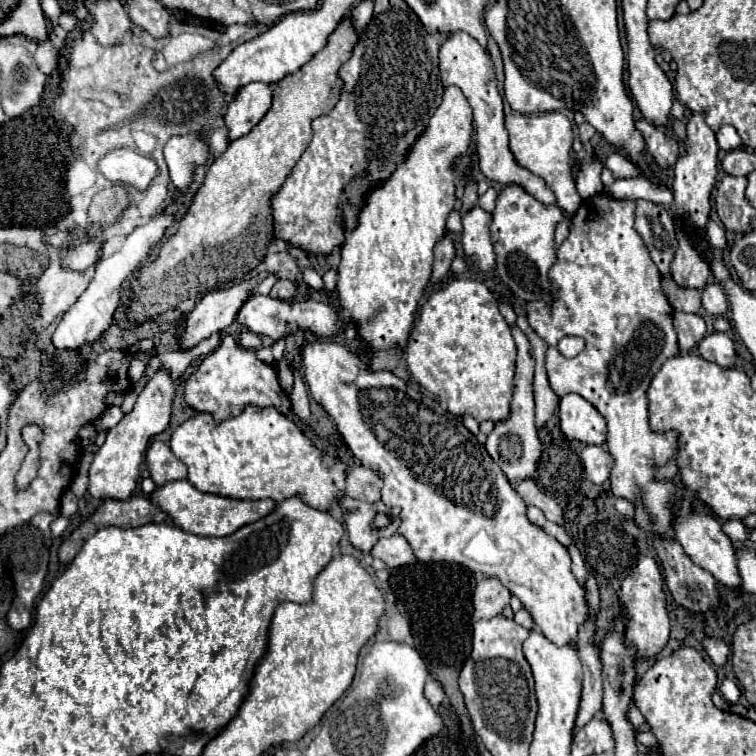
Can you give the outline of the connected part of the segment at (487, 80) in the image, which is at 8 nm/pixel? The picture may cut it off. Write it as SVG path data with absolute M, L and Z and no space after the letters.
M457 32L451 38L447 38L439 50L439 72L441 72L441 82L443 86L459 86L465 98L469 100L475 116L475 126L477 126L477 154L479 154L479 168L481 172L491 180L499 182L501 186L517 184L531 196L535 196L543 206L557 206L557 198L553 190L545 184L543 178L531 174L529 170L521 168L515 160L513 154L509 152L509 136L503 126L503 102L497 92L497 80L495 80L495 70L491 56L481 48L481 44L471 38L465 32Z

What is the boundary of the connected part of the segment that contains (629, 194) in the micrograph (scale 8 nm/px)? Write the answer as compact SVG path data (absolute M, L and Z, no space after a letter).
M635 176L635 178L619 178L615 184L607 186L605 192L617 200L635 200L645 198L653 200L655 204L669 206L673 202L673 192L661 192L661 188L653 188L649 180Z

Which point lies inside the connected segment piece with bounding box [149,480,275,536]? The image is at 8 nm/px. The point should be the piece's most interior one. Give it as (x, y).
(190, 509)

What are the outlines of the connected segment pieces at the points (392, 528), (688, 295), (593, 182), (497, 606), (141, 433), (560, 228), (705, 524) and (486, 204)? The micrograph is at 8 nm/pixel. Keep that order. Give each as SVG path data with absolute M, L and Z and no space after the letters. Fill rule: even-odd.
M345 498L343 500L343 510L345 510L345 520L347 520L347 530L349 530L349 540L355 548L359 548L361 552L369 554L369 548L383 536L393 536L397 534L397 528L401 524L399 518L399 510L397 508L389 508L383 502L357 502L353 498ZM349 508L357 508L359 512L347 512ZM377 512L385 512L391 516L391 524L387 528L375 528L375 516Z
M663 278L661 288L663 288L663 294L667 296L667 300L675 312L697 314L701 310L701 292L699 290L679 288L671 278Z
M593 160L593 164L579 166L579 170L575 174L575 184L577 184L577 192L581 194L583 200L603 192L604 186L600 174L601 162L599 160Z
M495 576L479 578L473 594L473 618L491 618L501 614L503 606L509 604L511 592Z
M157 372L145 390L139 394L133 412L123 416L123 420L107 432L105 444L95 454L91 468L89 468L89 494L93 498L109 498L109 500L129 500L131 492L137 486L139 478L139 464L147 442L163 432L169 426L171 418L171 400L175 396L177 382L167 372Z
M565 214L563 216L563 220L557 224L557 230L555 230L555 244L557 246L561 246L563 244L563 240L567 238L567 234L569 234L569 226L571 226L571 214Z
M681 502L677 506L677 518L673 524L675 530L675 538L677 542L685 548L687 556L701 568L705 568L707 572L711 572L717 582L721 582L727 588L737 590L741 586L741 576L739 576L739 568L737 568L737 550L731 544L731 540L723 534L721 524L711 516L711 514L703 514L703 512L693 512L689 508L689 504Z
M489 186L489 190L479 198L479 206L491 212L491 210L495 208L495 200L497 200L497 196L499 196L499 192L497 192L493 186Z

